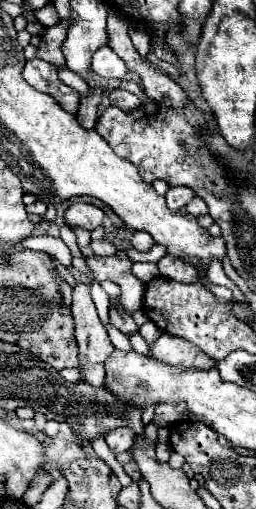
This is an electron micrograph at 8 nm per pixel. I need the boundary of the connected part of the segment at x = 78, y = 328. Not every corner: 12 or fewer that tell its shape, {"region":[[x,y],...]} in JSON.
{"region":[[77,283],[71,313],[81,365],[113,353],[89,287]]}

